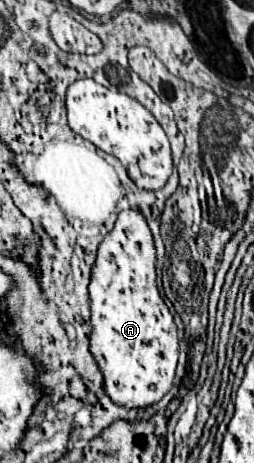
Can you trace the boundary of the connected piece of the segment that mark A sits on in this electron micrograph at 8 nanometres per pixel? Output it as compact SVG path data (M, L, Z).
M131 208L119 212L112 231L101 242L101 246L98 246L97 262L91 272L89 294L91 294L91 326L93 326L91 352L103 372L105 392L117 404L127 408L141 408L159 402L171 388L175 376L179 340L173 316L157 290L155 246L151 230L141 210Z

